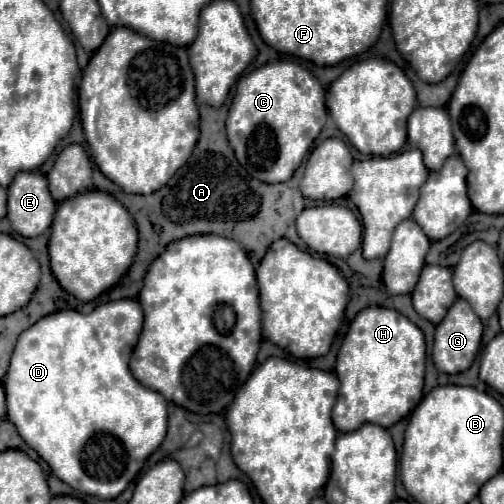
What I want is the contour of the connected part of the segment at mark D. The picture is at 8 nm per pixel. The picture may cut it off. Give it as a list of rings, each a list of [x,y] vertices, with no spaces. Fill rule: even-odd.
[[[131,298],[101,304],[91,314],[59,310],[41,318],[19,336],[3,380],[7,418],[15,424],[23,442],[49,464],[59,480],[101,500],[113,500],[129,486],[149,454],[161,446],[167,432],[165,398],[141,386],[129,370],[129,358],[137,346],[139,330],[143,330],[143,310]]]

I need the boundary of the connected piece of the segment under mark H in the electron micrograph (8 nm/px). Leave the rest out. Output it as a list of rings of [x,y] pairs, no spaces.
[[[371,306],[357,314],[347,336],[343,338],[341,350],[337,354],[335,374],[341,382],[337,404],[333,408],[333,422],[339,432],[357,430],[363,422],[375,422],[383,428],[397,424],[405,418],[423,398],[423,376],[425,376],[425,340],[423,332],[401,312]]]

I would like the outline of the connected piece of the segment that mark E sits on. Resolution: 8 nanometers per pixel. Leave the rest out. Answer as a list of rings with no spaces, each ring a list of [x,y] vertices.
[[[19,172],[7,192],[11,228],[25,238],[41,236],[51,226],[57,208],[47,190],[47,178],[37,172]]]

